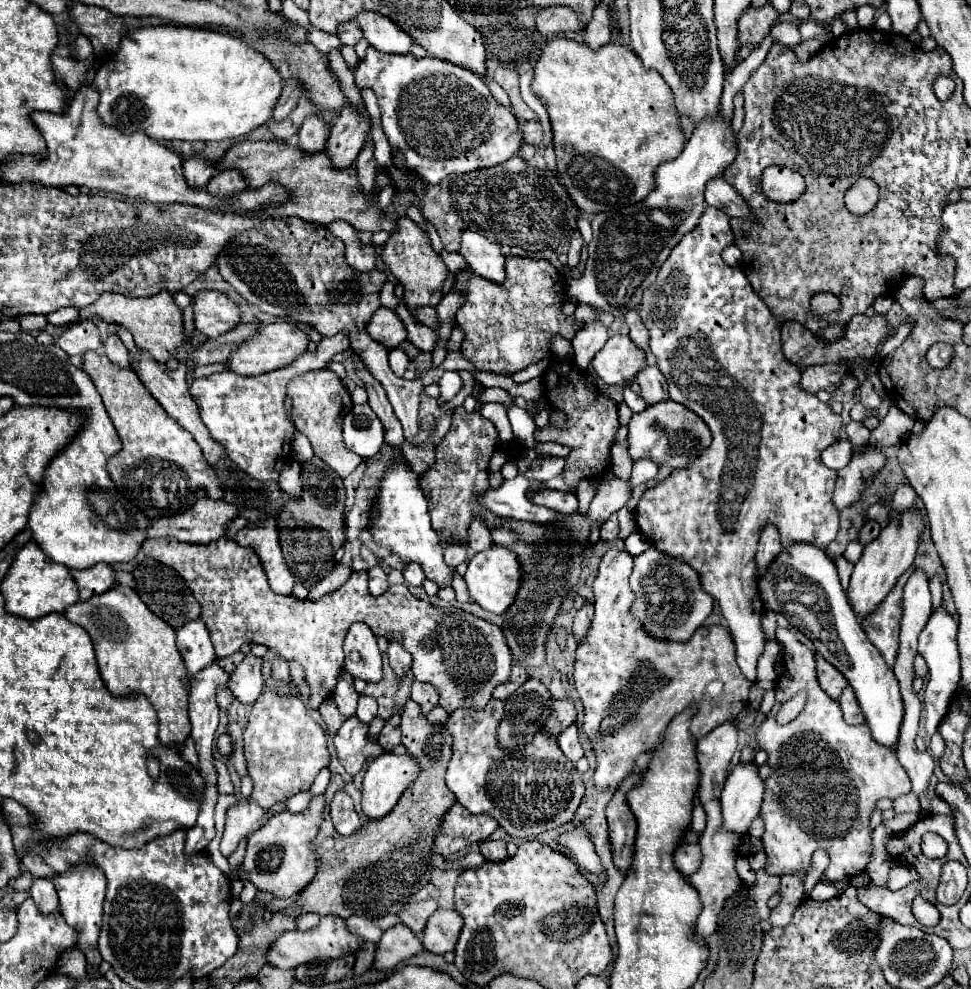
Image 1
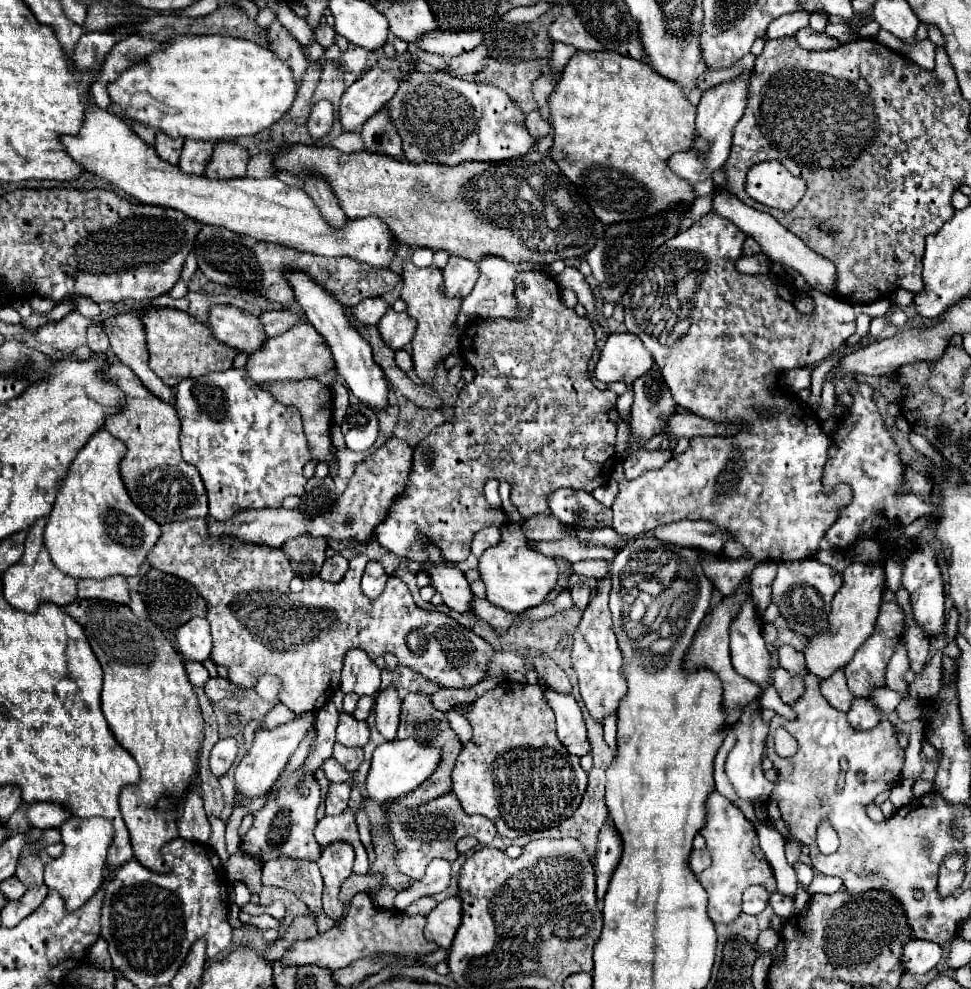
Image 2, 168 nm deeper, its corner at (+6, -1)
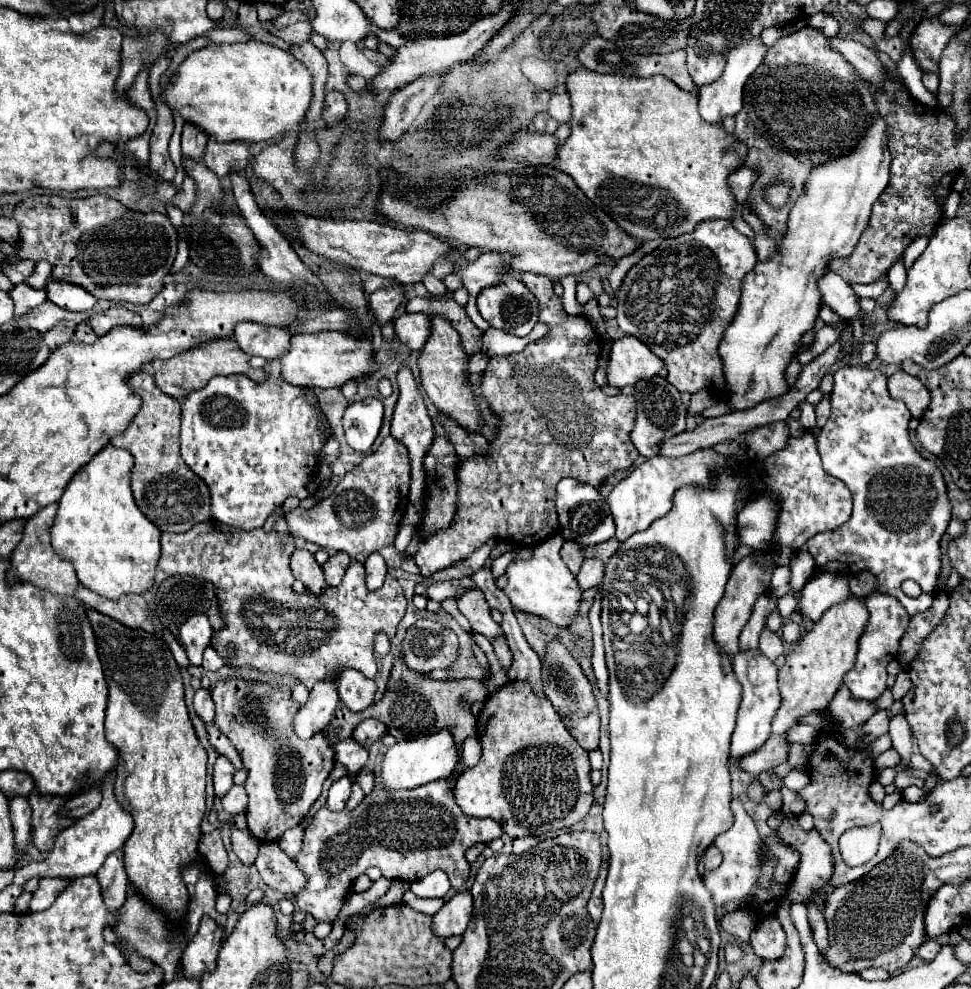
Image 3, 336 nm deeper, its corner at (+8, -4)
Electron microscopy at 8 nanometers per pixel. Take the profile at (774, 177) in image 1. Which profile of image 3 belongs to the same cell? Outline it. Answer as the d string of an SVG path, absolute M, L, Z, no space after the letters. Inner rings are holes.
M770 183L768 187L764 187L764 201L774 209L780 209L788 203L790 189L792 189L790 183Z

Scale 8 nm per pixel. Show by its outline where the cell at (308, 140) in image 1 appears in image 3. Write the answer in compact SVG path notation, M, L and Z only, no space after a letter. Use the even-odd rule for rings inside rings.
M332 91L332 93L326 93L326 99L324 99L324 111L322 111L322 119L326 121L326 127L332 127L336 123L340 123L346 115L346 99L342 93L338 91Z

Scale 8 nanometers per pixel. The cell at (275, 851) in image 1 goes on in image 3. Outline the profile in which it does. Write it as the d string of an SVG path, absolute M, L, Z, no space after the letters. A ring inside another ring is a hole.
M230 679L216 683L212 699L216 703L214 725L232 741L248 771L248 781L244 783L250 797L246 809L248 829L260 843L274 843L284 831L300 825L320 797L322 783L334 767L332 747L322 733L308 741L294 735L292 717L298 705L286 689L268 689L266 685Z

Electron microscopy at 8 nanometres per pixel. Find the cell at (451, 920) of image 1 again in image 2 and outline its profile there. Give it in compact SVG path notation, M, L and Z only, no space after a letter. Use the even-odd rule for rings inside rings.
M458 896L446 898L428 914L424 936L442 948L450 948L454 934L460 926L460 920L462 920L462 900Z

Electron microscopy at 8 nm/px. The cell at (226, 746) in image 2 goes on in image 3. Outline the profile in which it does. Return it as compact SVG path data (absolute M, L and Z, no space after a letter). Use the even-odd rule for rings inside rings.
M218 755L216 763L214 763L214 791L218 797L222 797L230 787L232 787L232 773L234 773L234 767L228 759L224 759L222 755Z

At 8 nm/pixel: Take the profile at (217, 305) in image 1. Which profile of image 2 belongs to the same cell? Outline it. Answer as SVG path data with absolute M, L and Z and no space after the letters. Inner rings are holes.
M214 306L208 322L214 330L214 338L236 348L238 352L252 354L268 340L260 318L236 306Z

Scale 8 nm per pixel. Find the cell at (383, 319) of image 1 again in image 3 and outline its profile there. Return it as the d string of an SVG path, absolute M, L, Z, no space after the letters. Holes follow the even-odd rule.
M404 313L398 319L394 319L394 335L400 343L404 343L410 349L422 349L430 335L430 317L424 313Z

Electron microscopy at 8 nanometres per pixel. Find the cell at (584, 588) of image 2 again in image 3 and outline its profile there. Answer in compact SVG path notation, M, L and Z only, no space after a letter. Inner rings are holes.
M588 559L582 563L582 569L580 573L576 575L578 583L580 583L580 589L586 591L590 587L596 587L600 585L602 581L602 575L604 575L604 563L600 559Z

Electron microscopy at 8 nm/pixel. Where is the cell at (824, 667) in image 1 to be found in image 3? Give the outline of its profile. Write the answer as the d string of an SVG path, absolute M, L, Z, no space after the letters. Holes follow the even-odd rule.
M840 685L832 703L828 705L828 711L834 717L836 725L840 725L844 729L852 729L852 727L862 725L864 719L868 719L876 711L876 705L872 701L854 699L852 693L848 691L848 687Z

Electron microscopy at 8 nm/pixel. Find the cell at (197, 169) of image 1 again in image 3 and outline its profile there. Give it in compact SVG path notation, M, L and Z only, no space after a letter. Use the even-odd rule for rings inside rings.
M184 125L182 155L186 159L202 159L204 151L206 151L206 141L208 141L208 137L204 135L204 131L200 131L192 125Z

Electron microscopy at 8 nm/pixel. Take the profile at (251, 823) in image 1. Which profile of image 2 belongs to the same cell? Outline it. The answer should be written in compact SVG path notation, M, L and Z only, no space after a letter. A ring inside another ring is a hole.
M304 712L298 718L282 724L274 730L258 730L250 752L240 760L240 764L234 770L236 788L246 796L264 796L272 788L278 774L282 772L282 768L286 766L288 758L294 754L298 744L304 740L308 730L314 728L314 722L316 722L316 712Z

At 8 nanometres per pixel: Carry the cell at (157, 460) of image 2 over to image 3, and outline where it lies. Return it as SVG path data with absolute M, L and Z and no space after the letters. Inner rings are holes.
M138 371L138 373L130 375L126 379L126 383L142 399L142 407L136 413L136 417L130 421L126 431L112 437L110 443L116 447L128 449L134 457L134 467L132 467L130 479L132 479L132 491L134 491L134 501L136 501L138 509L142 509L142 513L154 525L158 525L160 531L188 531L196 523L208 521L210 519L210 491L208 491L206 483L182 461L182 457L178 453L178 447L180 447L180 401L162 393L156 387L154 377L148 371Z

